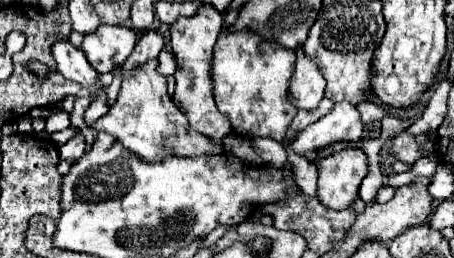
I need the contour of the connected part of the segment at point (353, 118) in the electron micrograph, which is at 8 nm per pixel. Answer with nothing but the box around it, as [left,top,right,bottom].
[290,102,362,154]

